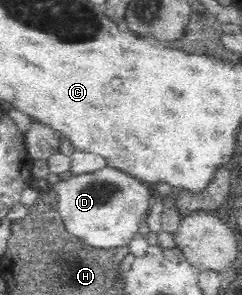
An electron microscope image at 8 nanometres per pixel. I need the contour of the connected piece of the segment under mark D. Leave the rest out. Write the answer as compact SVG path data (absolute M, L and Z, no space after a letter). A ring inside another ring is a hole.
M110 166L93 173L84 173L67 181L51 185L58 198L57 210L65 228L88 245L100 249L120 247L125 249L129 241L138 234L140 223L146 220L150 209L152 186Z

